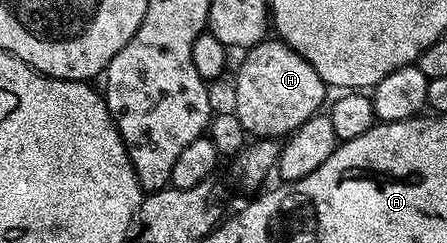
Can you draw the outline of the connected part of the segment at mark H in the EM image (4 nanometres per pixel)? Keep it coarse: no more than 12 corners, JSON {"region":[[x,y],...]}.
{"region":[[278,37],[235,75],[248,136],[278,140],[320,114],[329,88]]}

